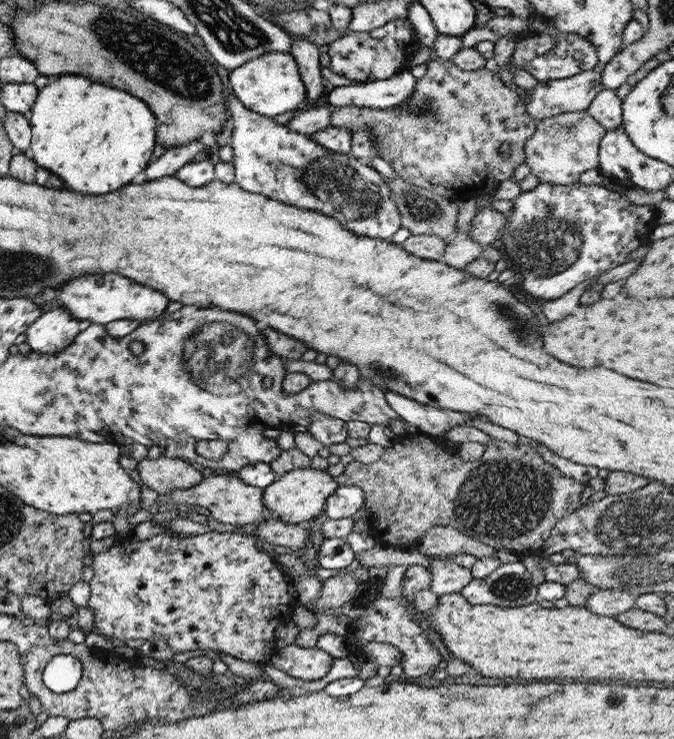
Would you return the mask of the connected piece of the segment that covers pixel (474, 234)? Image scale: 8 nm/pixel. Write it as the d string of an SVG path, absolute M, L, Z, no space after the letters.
M483 205L479 207L470 224L468 235L477 244L485 247L500 238L502 228L506 225L506 217L503 213Z

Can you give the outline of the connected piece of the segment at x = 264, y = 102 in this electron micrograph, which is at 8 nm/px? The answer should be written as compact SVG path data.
M268 52L229 71L228 86L232 95L247 110L261 117L271 118L288 110L295 111L297 104L306 98L297 63L288 52Z

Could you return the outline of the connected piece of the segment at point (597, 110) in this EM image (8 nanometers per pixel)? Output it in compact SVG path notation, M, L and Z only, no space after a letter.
M601 89L586 109L605 131L617 128L622 121L622 100L615 95L615 90Z

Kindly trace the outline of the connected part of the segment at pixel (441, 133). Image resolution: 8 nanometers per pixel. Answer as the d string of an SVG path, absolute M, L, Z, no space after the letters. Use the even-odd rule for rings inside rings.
M437 56L427 59L418 72L411 94L391 108L357 108L330 106L330 126L354 133L362 128L372 130L374 149L389 163L395 175L413 186L435 192L450 201L465 202L492 193L500 182L512 176L523 156L524 142L535 130L535 119L527 114L525 102L517 92L505 87L495 72L481 67L474 71L457 68L451 60ZM509 144L509 155L501 157L497 148Z

